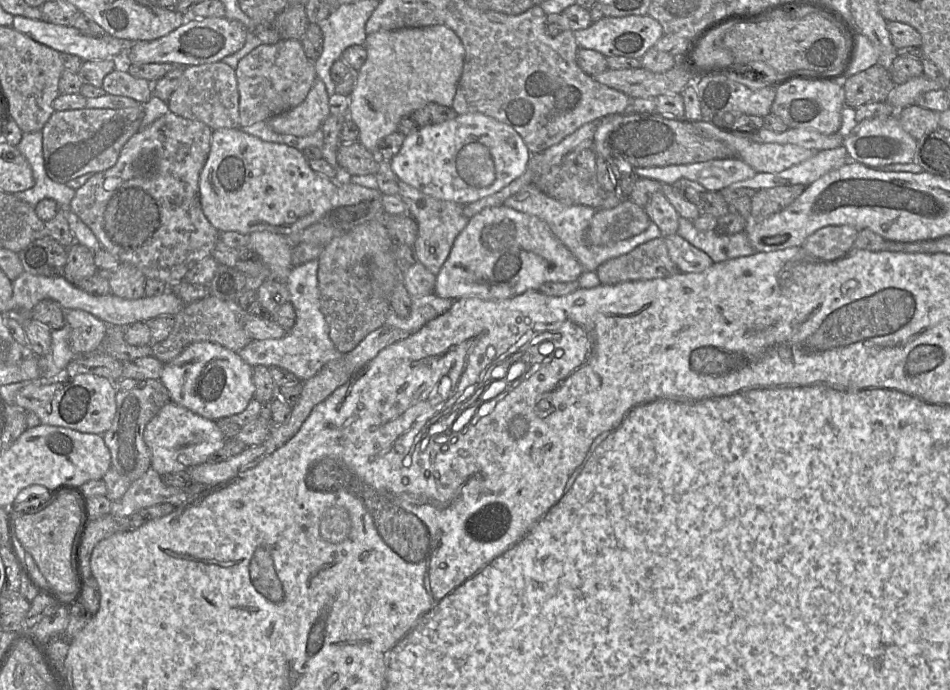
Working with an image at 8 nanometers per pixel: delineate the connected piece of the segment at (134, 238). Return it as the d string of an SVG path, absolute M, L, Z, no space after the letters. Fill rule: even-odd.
M167 112L126 142L113 167L95 173L77 189L69 209L92 230L102 248L120 263L134 265L147 279L157 279L169 286L181 281L196 264L212 256L219 243L220 232L203 213L199 190L200 173L209 155L212 132L199 120Z

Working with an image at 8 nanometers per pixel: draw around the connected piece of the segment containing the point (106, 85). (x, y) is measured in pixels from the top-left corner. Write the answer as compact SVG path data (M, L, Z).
M121 63L104 77L102 88L107 94L130 97L140 104L148 102L153 95L153 83L131 76L126 70L126 64Z

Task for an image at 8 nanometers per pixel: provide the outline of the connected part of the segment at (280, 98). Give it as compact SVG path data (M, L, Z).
M295 39L259 45L239 61L235 72L239 91L239 127L267 121L299 105L317 78L314 62L305 55L301 41Z

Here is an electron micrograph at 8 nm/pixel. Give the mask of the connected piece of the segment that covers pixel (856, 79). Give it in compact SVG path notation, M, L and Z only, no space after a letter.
M881 64L845 78L842 82L845 91L845 105L858 108L871 102L884 102L896 86L889 71Z

